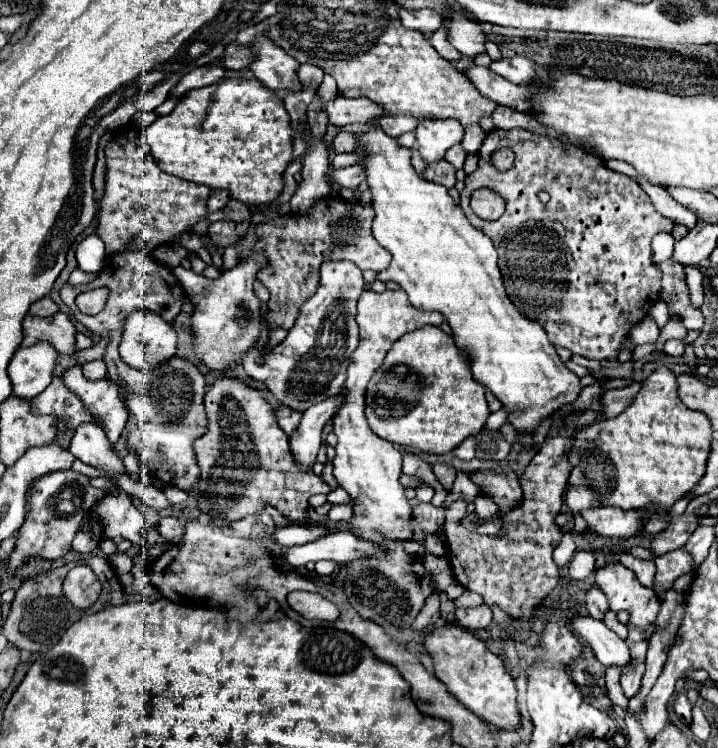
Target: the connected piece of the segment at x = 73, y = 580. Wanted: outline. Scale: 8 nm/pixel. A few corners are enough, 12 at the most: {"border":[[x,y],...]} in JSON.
{"border":[[88,565],[64,579],[64,595],[76,609],[94,605],[102,586]]}

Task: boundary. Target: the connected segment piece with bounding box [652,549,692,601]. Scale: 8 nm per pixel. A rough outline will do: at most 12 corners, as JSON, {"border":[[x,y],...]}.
{"border":[[684,549],[656,557],[652,589],[658,601],[684,573],[692,557]]}

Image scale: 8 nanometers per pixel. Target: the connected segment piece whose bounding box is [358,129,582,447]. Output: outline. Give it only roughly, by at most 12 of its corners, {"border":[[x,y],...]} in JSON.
{"border":[[382,129],[374,239],[440,311],[522,447],[580,379],[508,299],[492,241]]}

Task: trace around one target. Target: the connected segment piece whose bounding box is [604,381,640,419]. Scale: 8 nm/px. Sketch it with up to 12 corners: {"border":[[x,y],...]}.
{"border":[[632,381],[604,393],[604,417],[620,415],[640,391]]}

